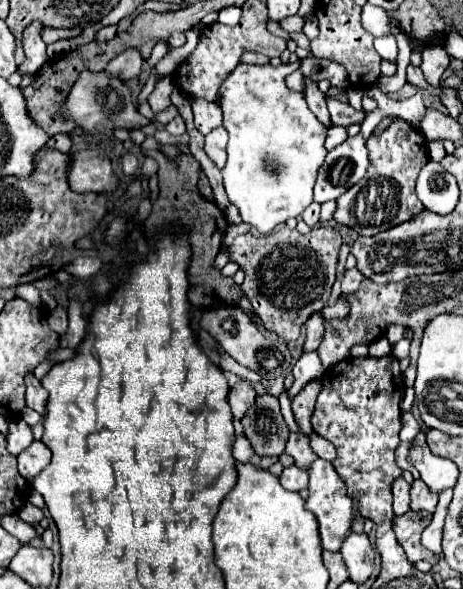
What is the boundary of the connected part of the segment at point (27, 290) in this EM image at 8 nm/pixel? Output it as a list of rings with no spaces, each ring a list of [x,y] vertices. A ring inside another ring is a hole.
[[[24,284],[16,287],[17,296],[29,302],[31,306],[35,308],[41,308],[42,300],[40,292],[35,288],[33,284]]]

